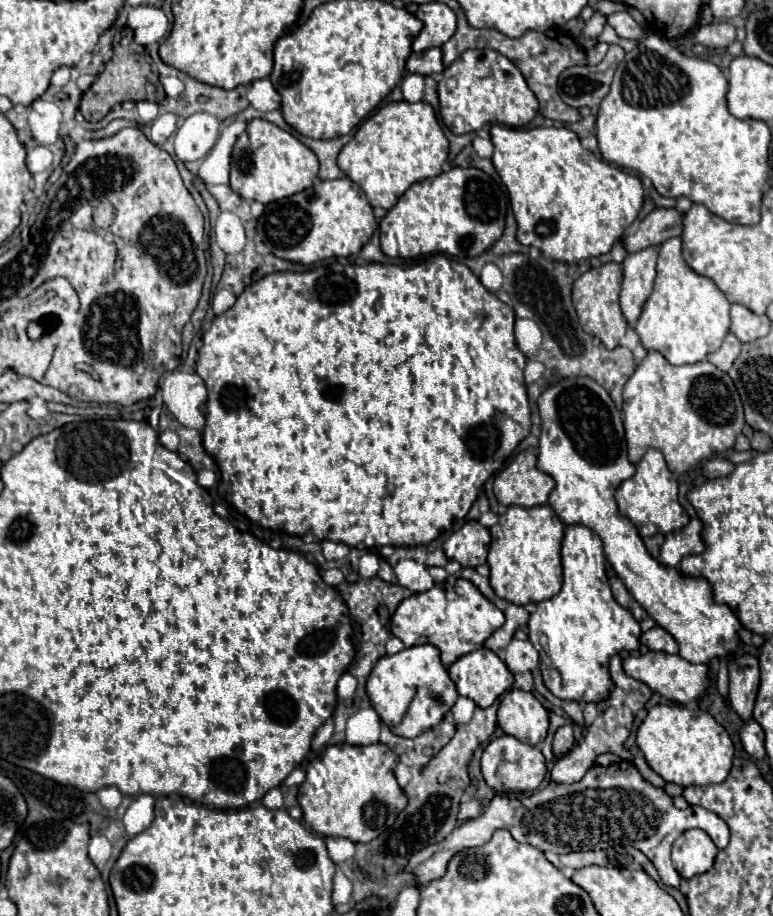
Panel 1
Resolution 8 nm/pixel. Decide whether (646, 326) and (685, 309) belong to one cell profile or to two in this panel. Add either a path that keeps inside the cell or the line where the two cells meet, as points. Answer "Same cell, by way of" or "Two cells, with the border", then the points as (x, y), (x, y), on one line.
Same cell, by way of (651, 326), (669, 318)

